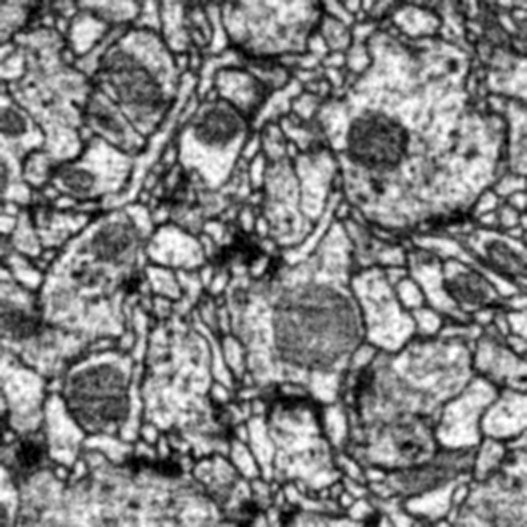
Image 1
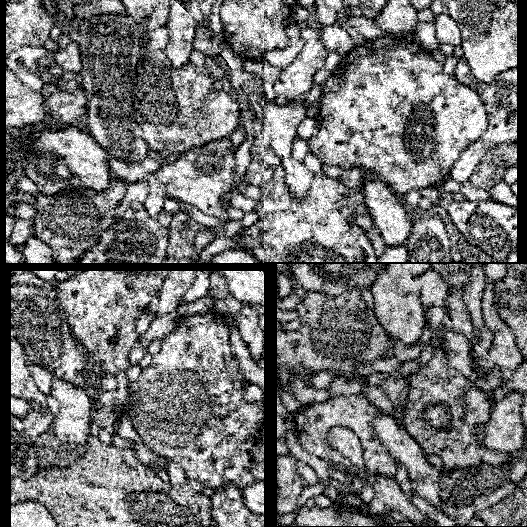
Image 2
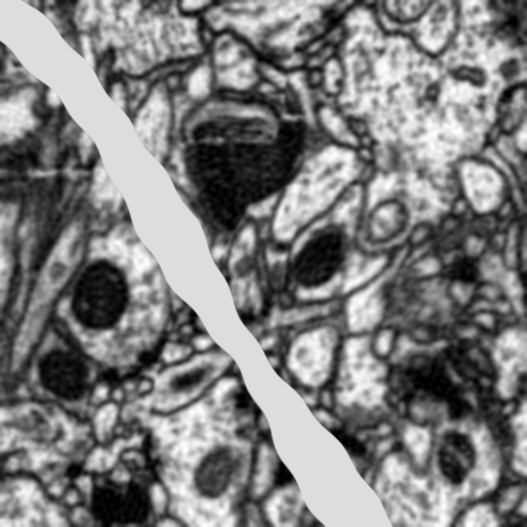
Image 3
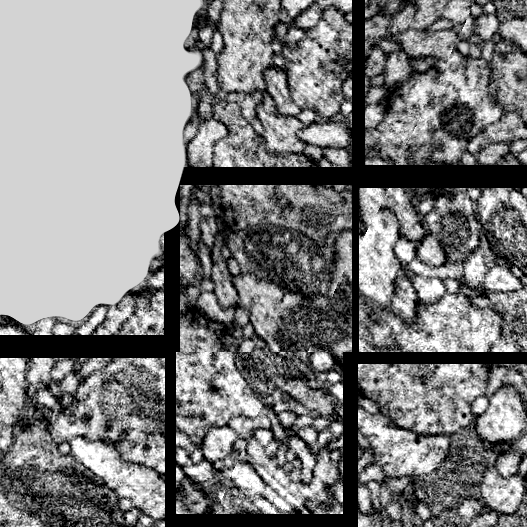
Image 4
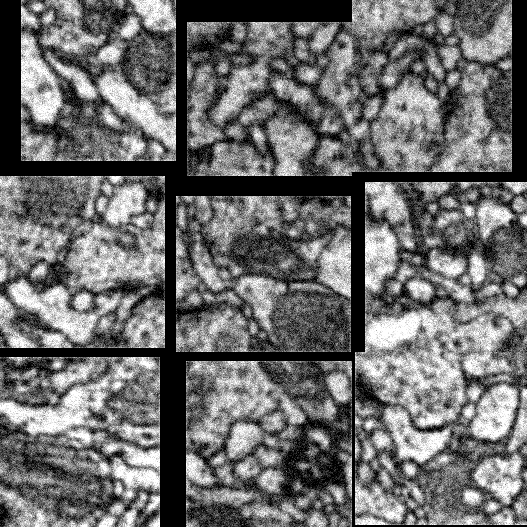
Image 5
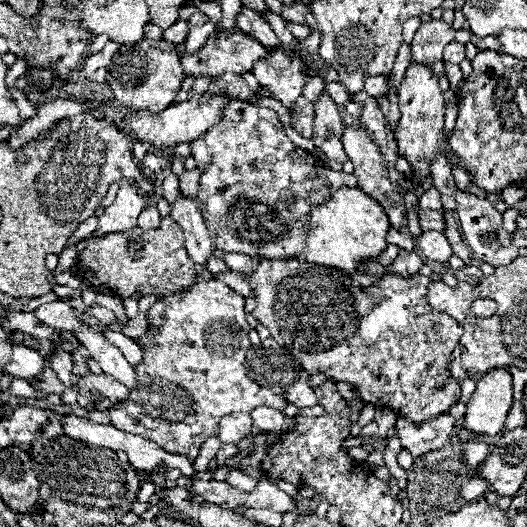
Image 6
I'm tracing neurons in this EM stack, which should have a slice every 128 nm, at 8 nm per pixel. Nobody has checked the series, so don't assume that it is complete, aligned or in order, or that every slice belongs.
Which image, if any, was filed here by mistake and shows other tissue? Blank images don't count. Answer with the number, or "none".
3

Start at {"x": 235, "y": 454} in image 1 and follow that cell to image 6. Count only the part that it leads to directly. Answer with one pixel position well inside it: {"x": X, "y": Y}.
{"x": 235, "y": 427}

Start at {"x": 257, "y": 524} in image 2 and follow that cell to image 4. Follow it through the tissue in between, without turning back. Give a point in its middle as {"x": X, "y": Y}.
{"x": 189, "y": 504}

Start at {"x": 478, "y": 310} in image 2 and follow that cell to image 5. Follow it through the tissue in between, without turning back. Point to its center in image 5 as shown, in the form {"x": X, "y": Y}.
{"x": 477, "y": 268}

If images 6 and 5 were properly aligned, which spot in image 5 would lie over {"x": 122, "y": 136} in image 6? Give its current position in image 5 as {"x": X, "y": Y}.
{"x": 141, "y": 126}

